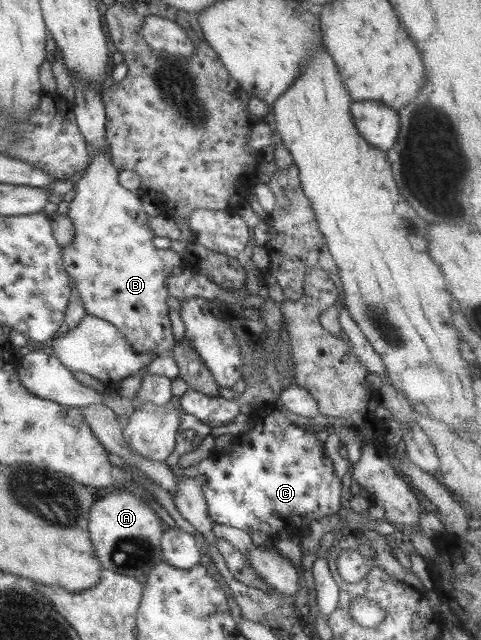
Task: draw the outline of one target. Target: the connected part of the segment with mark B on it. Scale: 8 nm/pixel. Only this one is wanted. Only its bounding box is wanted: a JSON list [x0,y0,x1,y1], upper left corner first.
[61,141,181,356]

